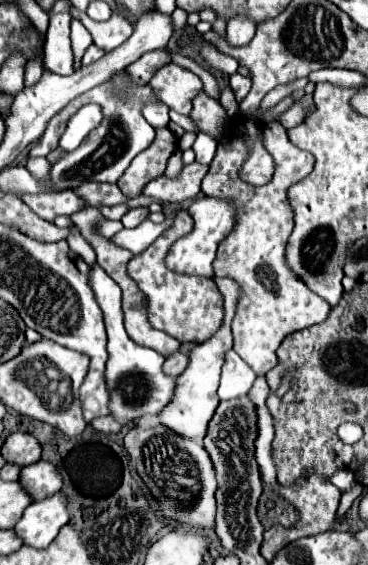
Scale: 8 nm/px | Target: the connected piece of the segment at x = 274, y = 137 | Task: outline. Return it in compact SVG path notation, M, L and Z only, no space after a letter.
M267 122L263 126L263 146L275 160L275 174L269 184L251 186L239 178L237 172L247 158L247 144L239 138L217 144L211 168L201 182L201 192L205 196L223 198L237 210L237 222L217 248L213 270L215 276L233 278L241 288L233 318L233 350L257 376L265 376L277 364L275 350L285 336L323 322L331 310L321 296L299 282L301 278L297 278L285 262L285 244L293 230L293 210L289 208L287 188L312 172L315 159L289 142L287 130L279 122Z

